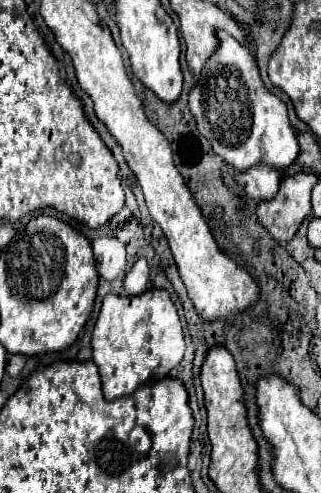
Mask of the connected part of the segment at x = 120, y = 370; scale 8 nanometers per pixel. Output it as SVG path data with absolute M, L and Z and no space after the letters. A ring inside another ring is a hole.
M149 288L139 296L107 294L93 328L91 348L93 362L101 372L105 400L129 396L151 378L165 378L183 360L185 352L181 322L169 292Z

